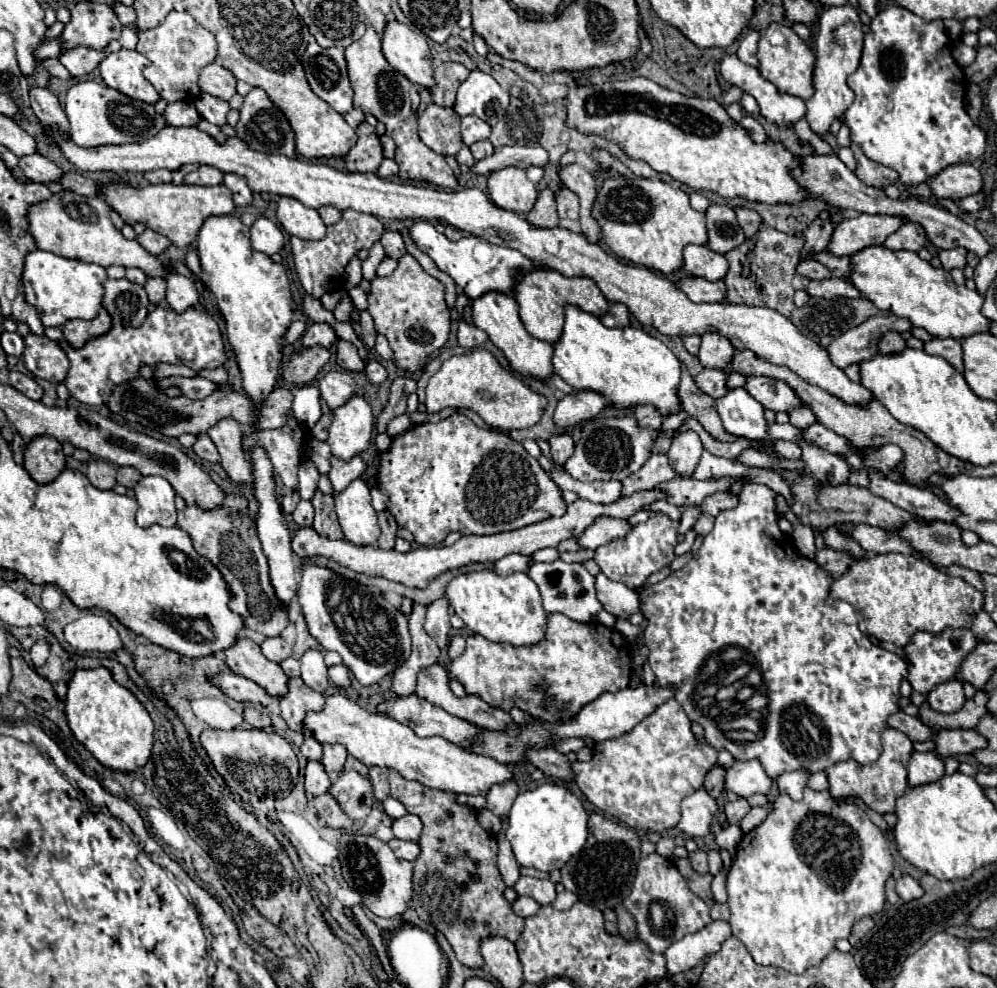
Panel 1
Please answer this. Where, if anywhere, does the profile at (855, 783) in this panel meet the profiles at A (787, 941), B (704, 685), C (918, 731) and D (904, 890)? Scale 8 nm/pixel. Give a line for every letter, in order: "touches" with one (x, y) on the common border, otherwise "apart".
A: touches (841, 798)
B: touches (858, 761)
C: touches (902, 732)
D: apart

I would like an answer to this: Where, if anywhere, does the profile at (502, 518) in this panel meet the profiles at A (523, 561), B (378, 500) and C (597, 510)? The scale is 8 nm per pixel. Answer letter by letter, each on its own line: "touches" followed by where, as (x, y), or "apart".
A: apart
B: touches (385, 494)
C: touches (519, 527)

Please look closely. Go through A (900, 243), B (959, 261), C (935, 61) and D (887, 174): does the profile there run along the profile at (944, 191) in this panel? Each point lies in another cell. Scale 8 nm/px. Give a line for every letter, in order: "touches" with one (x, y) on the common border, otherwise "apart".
A: apart
B: apart
C: touches (950, 165)
D: apart

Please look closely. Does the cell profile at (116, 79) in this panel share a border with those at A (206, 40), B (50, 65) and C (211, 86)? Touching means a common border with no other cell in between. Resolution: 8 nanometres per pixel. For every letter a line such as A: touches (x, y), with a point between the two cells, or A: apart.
A: touches (144, 76)
B: apart
C: apart

